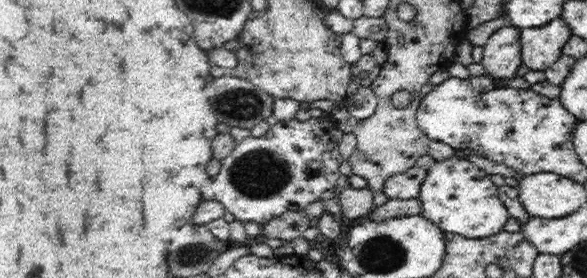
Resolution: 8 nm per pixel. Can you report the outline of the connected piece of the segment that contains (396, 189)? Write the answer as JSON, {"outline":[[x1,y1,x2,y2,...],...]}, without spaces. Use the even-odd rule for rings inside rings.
{"outline":[[416,165,405,173,389,177,382,185,380,192,386,194,388,199,409,200,417,198,424,177,426,177,426,170]]}

